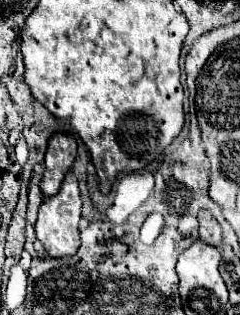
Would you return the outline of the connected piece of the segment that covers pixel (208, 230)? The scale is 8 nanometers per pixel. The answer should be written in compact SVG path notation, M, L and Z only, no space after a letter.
M201 209L197 219L199 219L199 237L209 245L219 247L219 243L221 243L221 227L215 221L215 217L207 209Z

